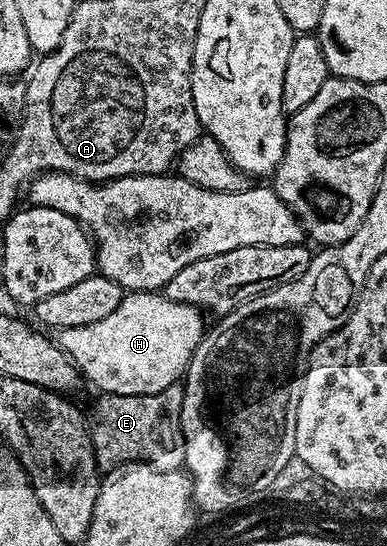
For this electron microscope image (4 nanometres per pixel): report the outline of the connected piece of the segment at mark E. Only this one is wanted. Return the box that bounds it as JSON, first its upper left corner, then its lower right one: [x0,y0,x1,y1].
[88,384,186,472]

